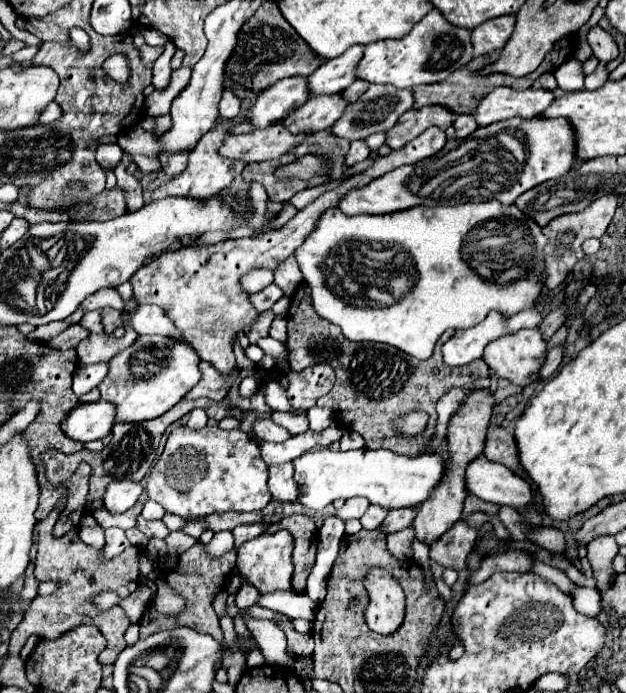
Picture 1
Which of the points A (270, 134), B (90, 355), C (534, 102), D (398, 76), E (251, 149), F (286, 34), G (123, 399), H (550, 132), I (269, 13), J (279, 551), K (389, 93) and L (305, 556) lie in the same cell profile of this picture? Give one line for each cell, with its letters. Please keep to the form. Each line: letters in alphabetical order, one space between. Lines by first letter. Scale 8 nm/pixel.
A E
B
C
D
F I
G
H
J
K
L

